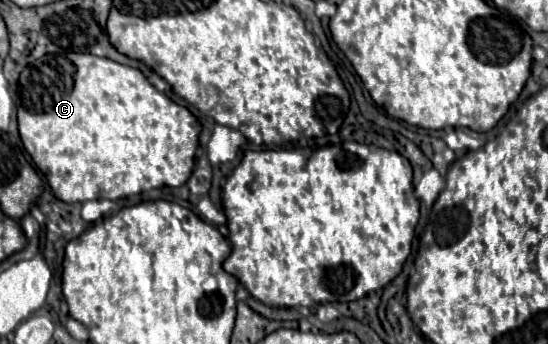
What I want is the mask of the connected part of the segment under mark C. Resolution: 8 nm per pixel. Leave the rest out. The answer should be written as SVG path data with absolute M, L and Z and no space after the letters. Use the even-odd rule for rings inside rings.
M60 53L60 55L44 55L42 59L34 61L32 65L28 65L22 73L20 73L20 81L18 81L18 93L20 93L20 107L18 107L18 129L20 129L20 137L24 143L24 149L30 153L34 165L38 167L38 171L46 177L46 181L50 183L54 195L66 203L84 203L90 199L120 199L120 197L130 197L148 189L156 189L156 187L180 187L188 181L192 165L194 165L194 153L198 147L198 135L200 135L200 123L198 119L182 105L174 103L168 95L160 93L154 85L150 85L150 81L142 75L140 69L128 67L128 65L120 65L112 59L104 59L104 57L96 57L90 53Z

